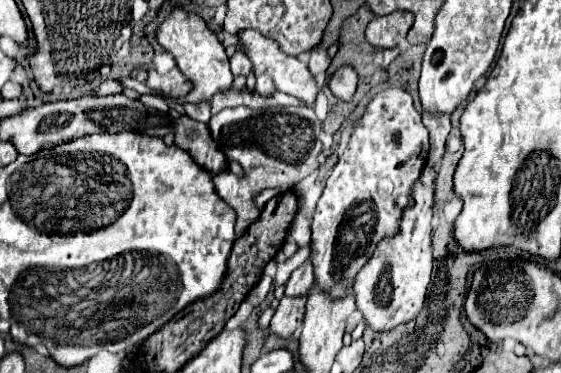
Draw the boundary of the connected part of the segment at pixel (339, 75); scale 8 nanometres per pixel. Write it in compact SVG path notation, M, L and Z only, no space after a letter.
M345 64L345 68L337 68L337 72L333 72L327 78L327 84L329 84L329 90L333 92L333 96L337 96L343 102L351 102L355 90L357 90L357 82L359 82L357 72L353 72L353 68L349 68L347 64Z

